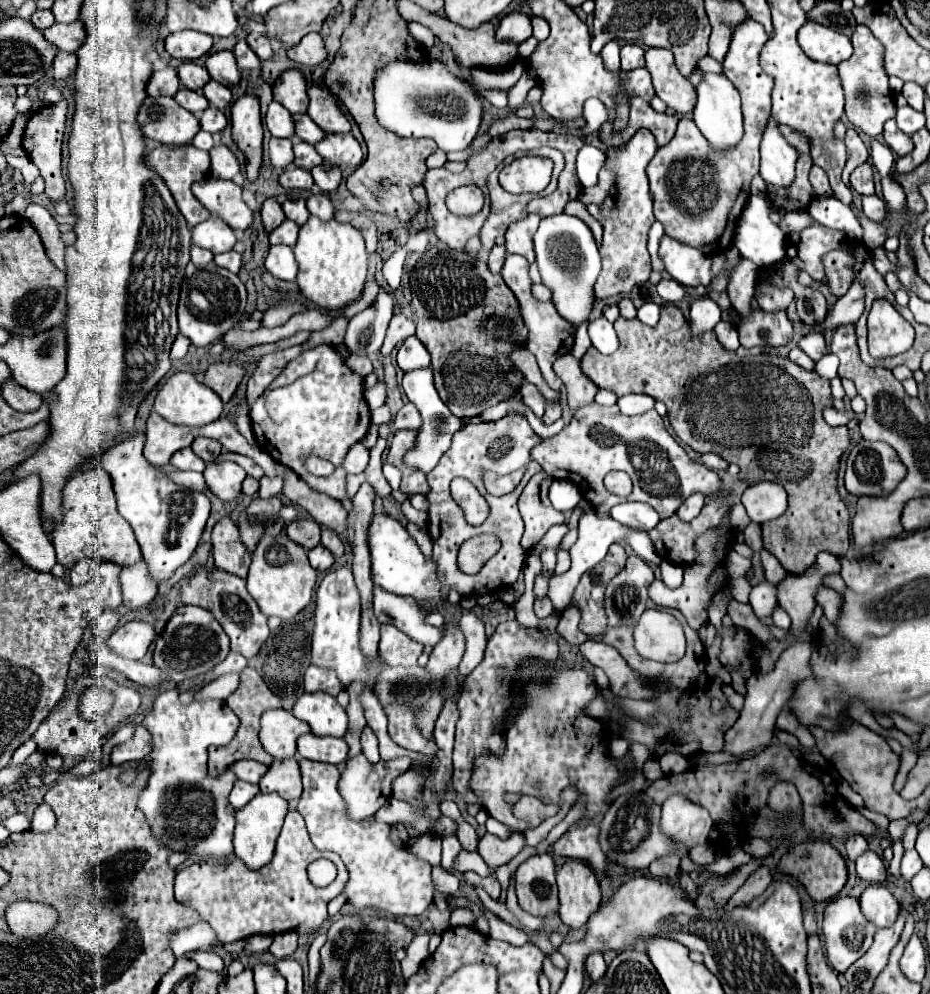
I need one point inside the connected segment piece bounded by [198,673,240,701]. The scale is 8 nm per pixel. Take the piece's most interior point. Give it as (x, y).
(223, 686)

